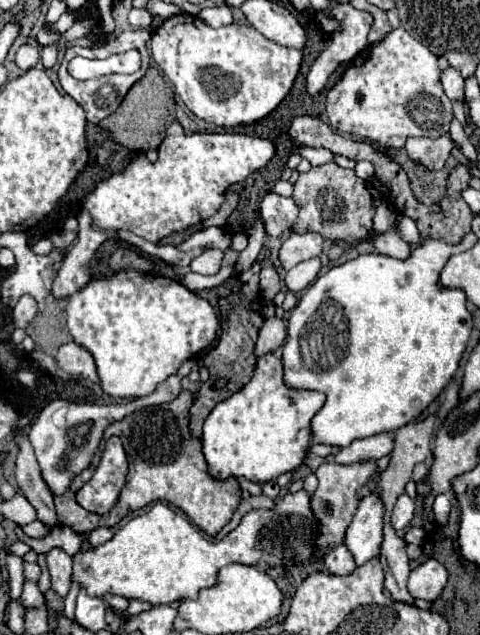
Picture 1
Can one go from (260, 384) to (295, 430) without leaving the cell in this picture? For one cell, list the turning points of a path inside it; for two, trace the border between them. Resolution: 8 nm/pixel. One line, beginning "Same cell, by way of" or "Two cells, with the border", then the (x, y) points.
Same cell, by way of (254, 413)

